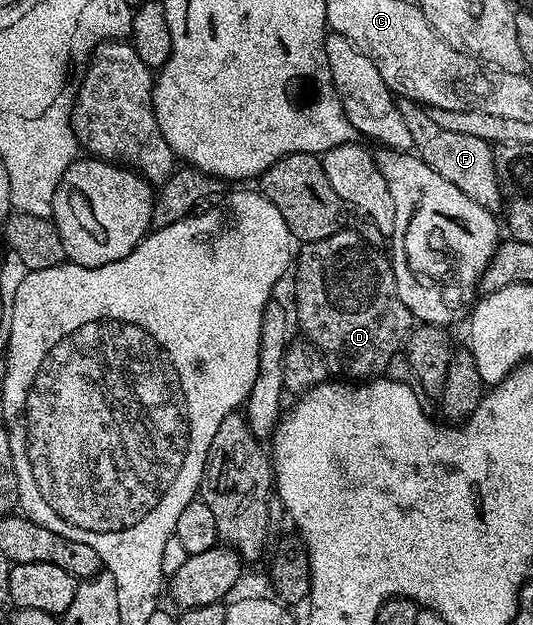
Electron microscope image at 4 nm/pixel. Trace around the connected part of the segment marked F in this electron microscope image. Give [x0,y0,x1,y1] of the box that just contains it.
[399,99,505,213]

